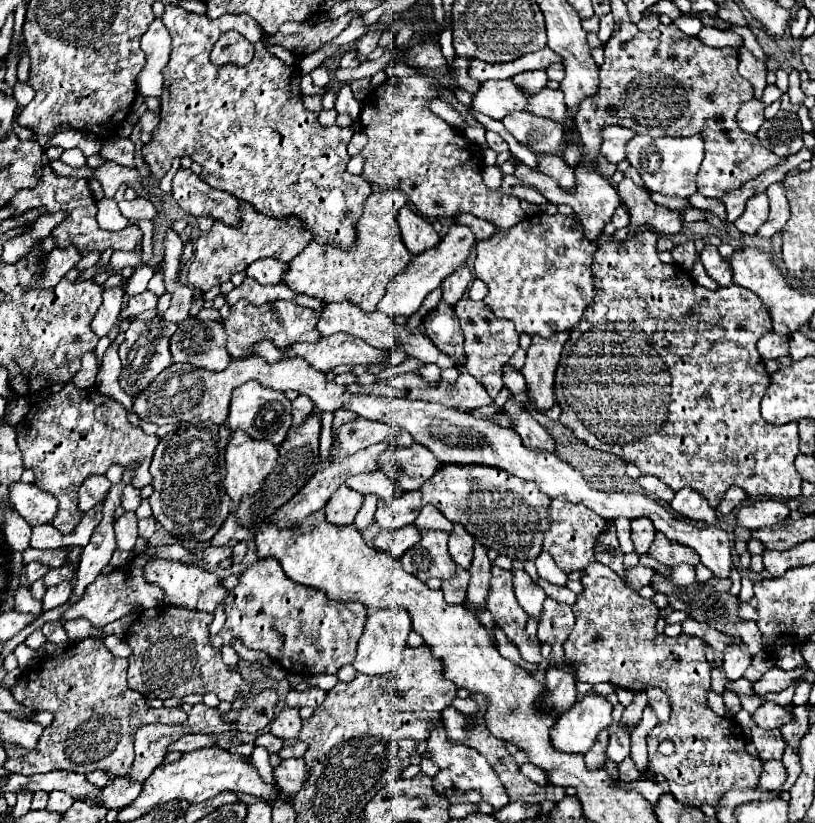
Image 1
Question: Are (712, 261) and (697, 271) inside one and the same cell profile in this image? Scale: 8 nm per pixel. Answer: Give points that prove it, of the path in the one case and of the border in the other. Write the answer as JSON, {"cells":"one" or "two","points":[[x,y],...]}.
{"cells":"two","points":[[700,257],[707,275],[721,287]]}

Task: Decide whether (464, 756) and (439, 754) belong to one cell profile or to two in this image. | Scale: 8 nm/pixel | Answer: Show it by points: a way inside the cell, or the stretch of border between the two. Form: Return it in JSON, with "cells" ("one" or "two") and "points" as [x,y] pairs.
{"cells":"one","points":[[452,759]]}

